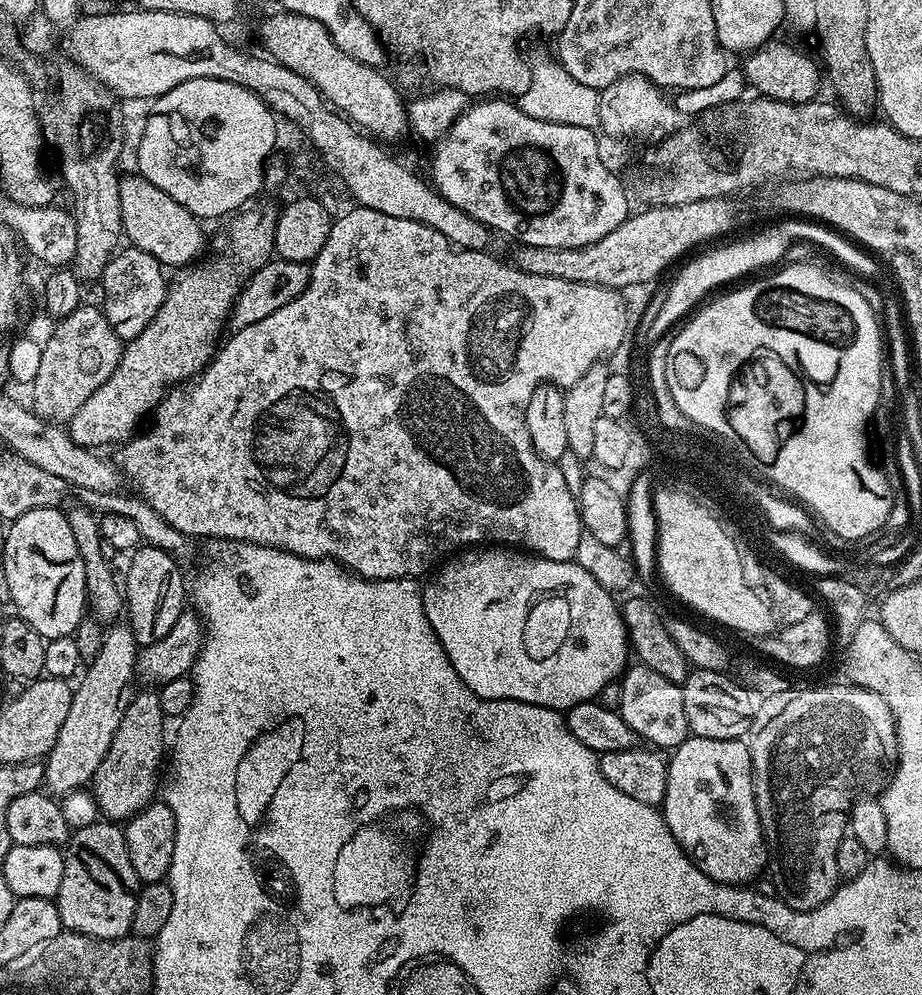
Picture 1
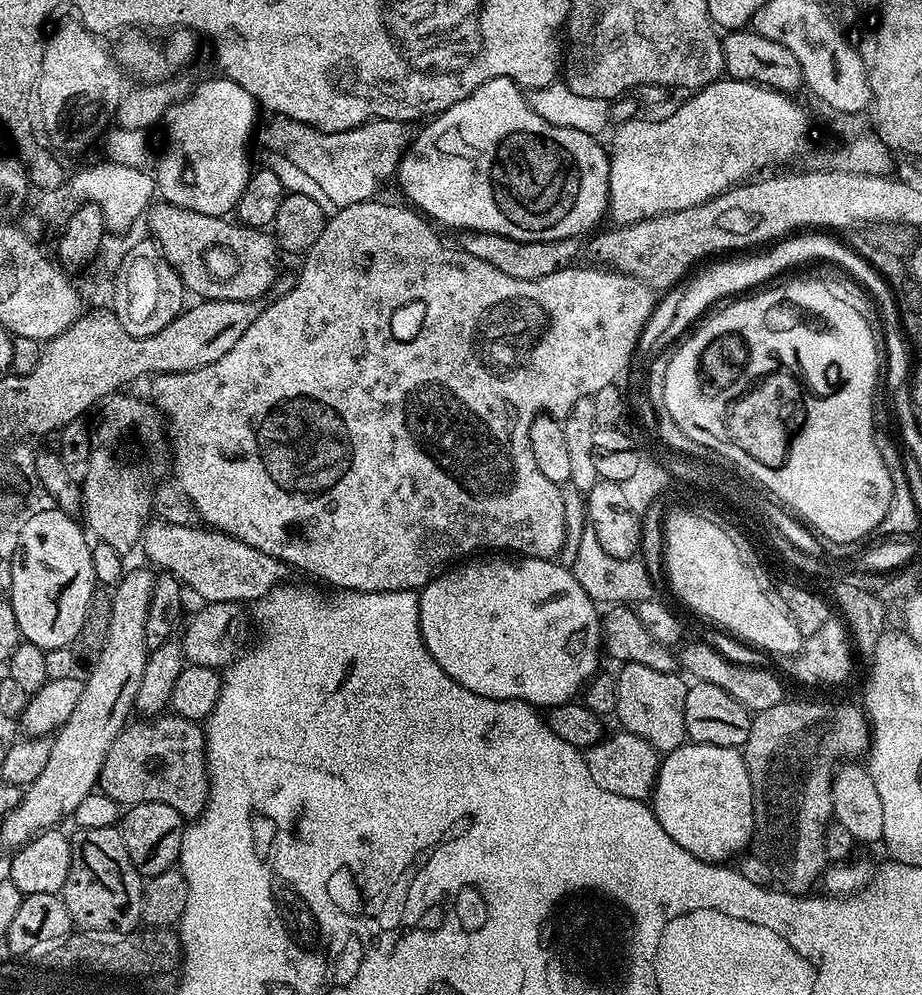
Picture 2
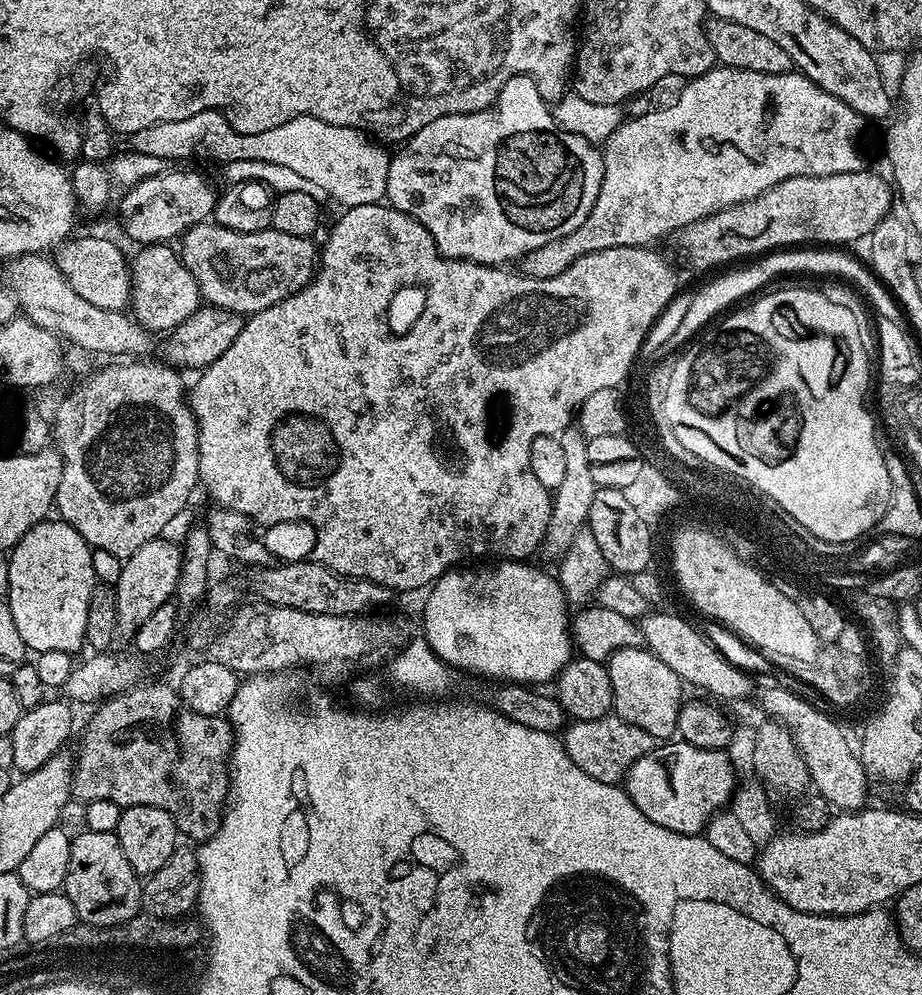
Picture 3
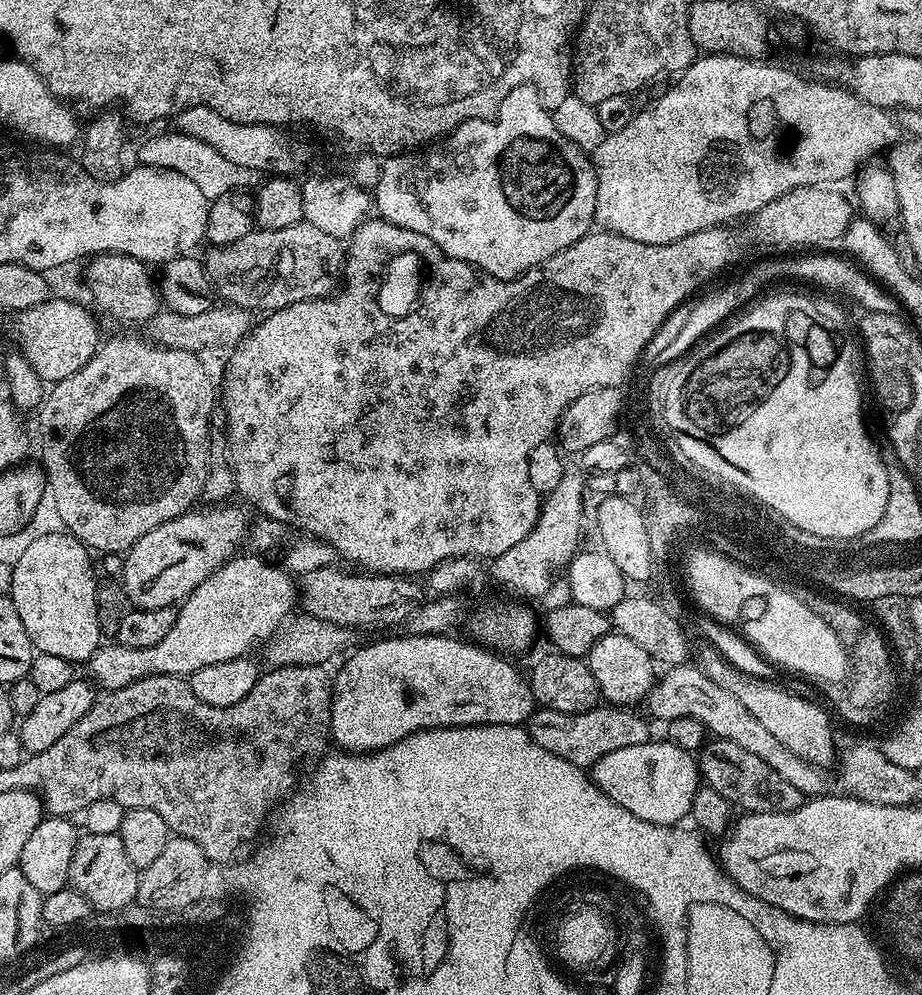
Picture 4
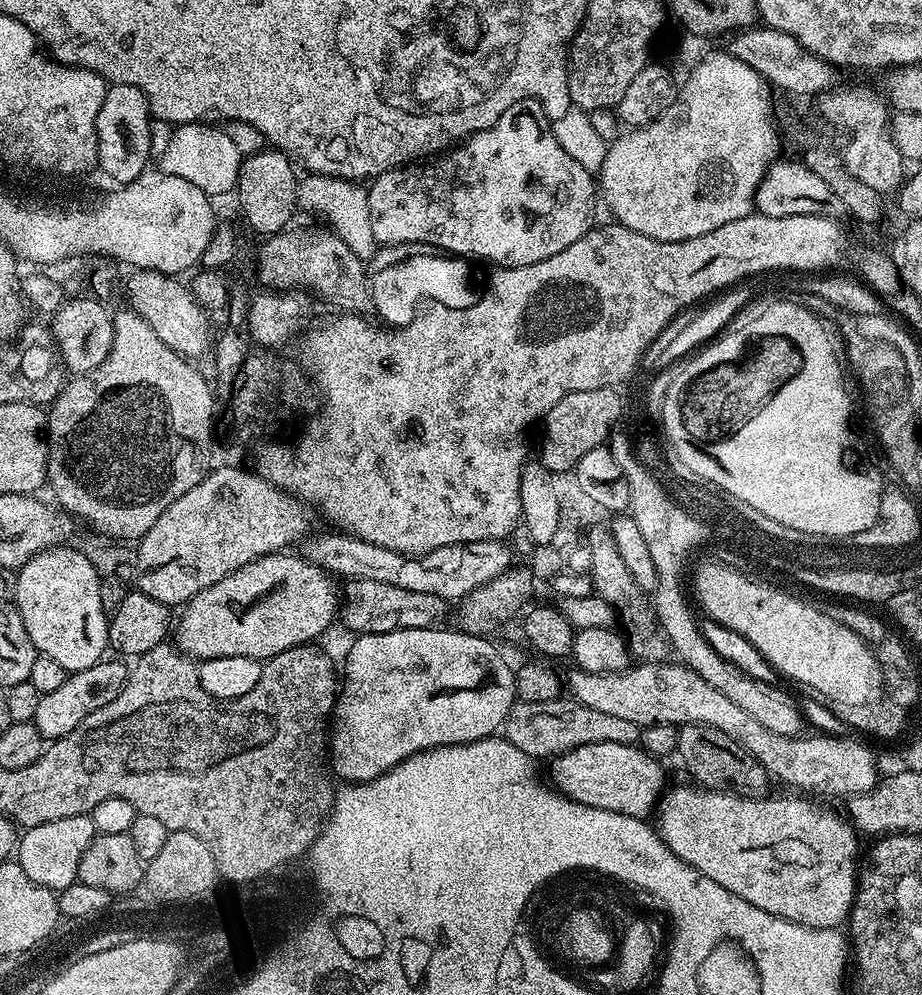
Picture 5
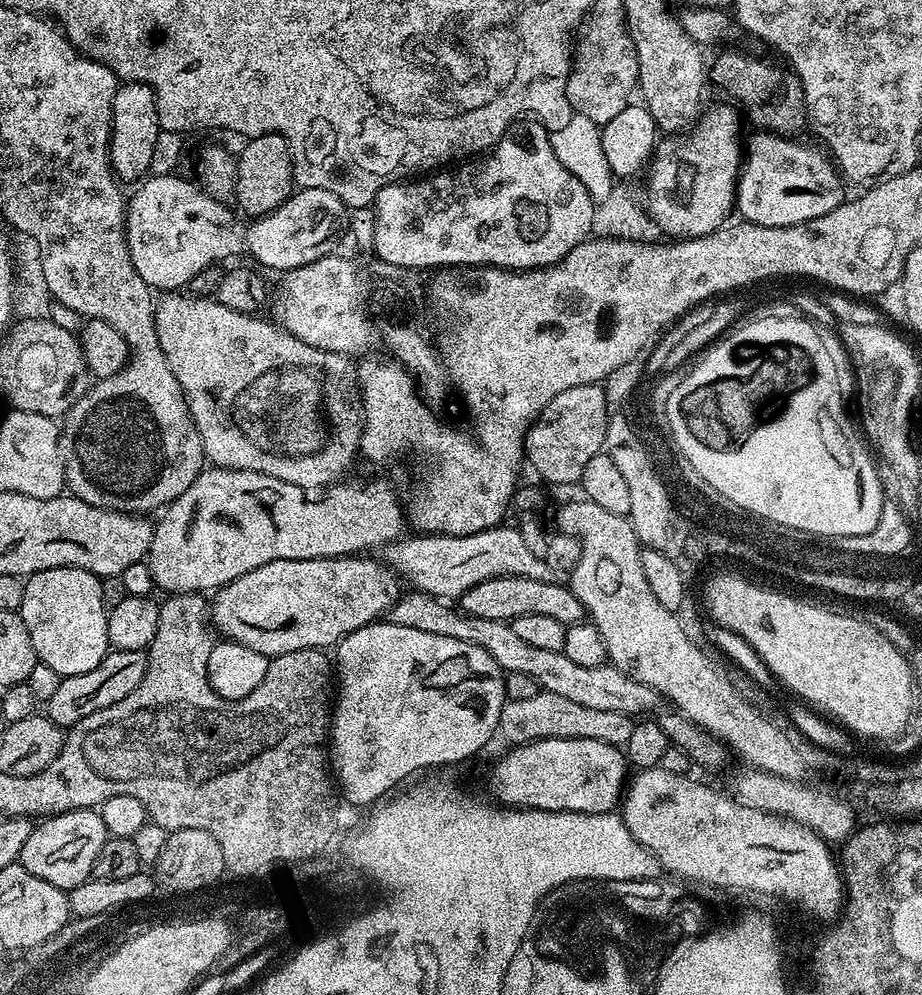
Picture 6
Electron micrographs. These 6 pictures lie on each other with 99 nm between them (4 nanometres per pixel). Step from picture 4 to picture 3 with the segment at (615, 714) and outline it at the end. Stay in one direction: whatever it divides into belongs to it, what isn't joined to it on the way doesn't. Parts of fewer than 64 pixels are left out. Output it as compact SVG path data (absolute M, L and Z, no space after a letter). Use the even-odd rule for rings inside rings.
M615 714L594 721L573 719L563 729L562 739L566 754L574 758L574 766L578 766L578 770L586 770L590 778L598 778L598 782L603 784L620 784L627 777L629 766L654 747L653 738L646 734L646 730L630 726L630 722Z

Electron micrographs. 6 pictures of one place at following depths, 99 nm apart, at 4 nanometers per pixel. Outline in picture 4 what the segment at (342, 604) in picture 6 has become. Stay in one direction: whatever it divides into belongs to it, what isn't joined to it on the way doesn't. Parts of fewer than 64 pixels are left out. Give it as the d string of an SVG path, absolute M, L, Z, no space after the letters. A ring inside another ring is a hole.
M260 554L247 555L233 556L221 568L214 570L214 574L206 578L206 582L202 582L188 594L188 597L176 608L174 627L166 633L166 638L162 638L162 642L158 642L158 646L145 646L142 650L134 650L130 646L122 646L115 642L101 643L96 653L86 662L89 672L87 675L101 689L113 692L147 676L187 678L193 672L202 670L202 666L215 666L217 662L230 662L247 657L251 653L248 651L251 650L252 644L259 645L267 641L284 627L286 621L293 615L292 607L297 607L298 604L297 581L279 563L267 564L264 561L265 557Z

